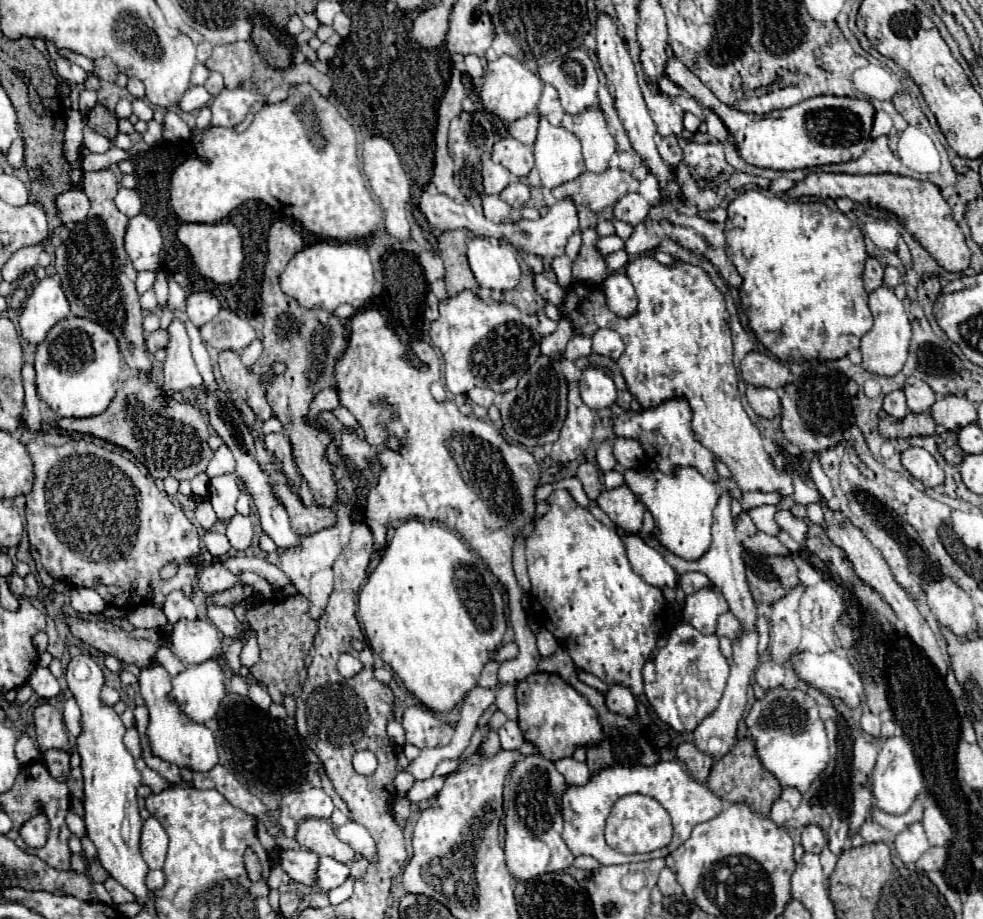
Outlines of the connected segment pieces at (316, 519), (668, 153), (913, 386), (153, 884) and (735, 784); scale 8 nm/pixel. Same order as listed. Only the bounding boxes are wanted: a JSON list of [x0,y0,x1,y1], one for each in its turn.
[[276,484,338,534],[658,136,682,168],[904,376,936,412],[146,870,166,892],[706,738,782,814]]

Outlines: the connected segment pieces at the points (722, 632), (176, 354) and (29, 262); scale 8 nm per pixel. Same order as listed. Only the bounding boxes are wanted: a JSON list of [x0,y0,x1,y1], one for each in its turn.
[[716,612,744,640],[164,316,202,396],[2,242,48,282]]

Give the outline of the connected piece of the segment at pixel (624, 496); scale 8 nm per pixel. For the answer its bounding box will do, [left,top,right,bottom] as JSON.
[596,484,644,532]

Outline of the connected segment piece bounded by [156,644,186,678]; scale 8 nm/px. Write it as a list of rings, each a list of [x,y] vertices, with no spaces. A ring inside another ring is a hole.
[[[160,644],[160,646],[158,646],[156,658],[158,658],[158,662],[168,670],[168,674],[170,674],[172,678],[178,676],[178,674],[186,668],[186,664],[182,664],[182,662],[170,652],[170,648],[166,648],[166,644]]]

